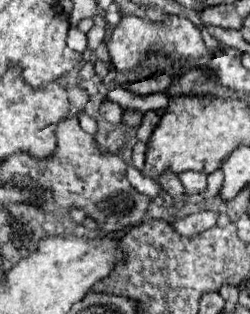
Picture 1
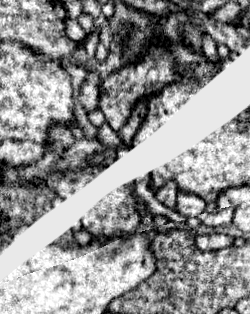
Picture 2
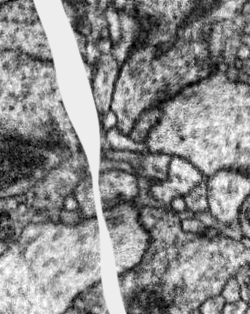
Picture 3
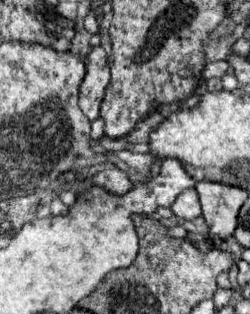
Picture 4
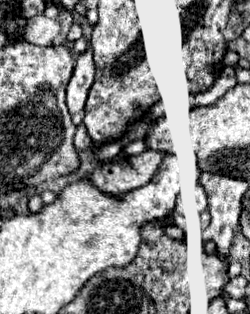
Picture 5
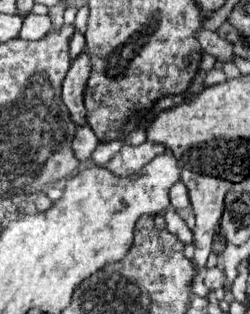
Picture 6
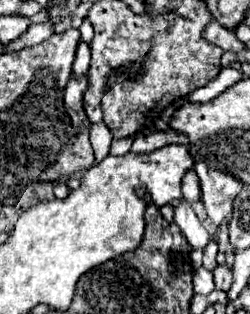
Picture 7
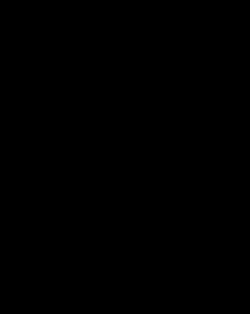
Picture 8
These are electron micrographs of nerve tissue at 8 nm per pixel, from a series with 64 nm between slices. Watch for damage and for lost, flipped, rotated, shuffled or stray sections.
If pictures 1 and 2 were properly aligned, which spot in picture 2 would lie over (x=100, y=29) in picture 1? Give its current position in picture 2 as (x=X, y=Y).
(x=102, y=22)

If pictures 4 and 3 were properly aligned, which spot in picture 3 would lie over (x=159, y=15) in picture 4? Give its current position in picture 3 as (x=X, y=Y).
(x=180, y=11)

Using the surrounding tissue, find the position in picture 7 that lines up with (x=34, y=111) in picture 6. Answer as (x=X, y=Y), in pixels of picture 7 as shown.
(x=38, y=116)

